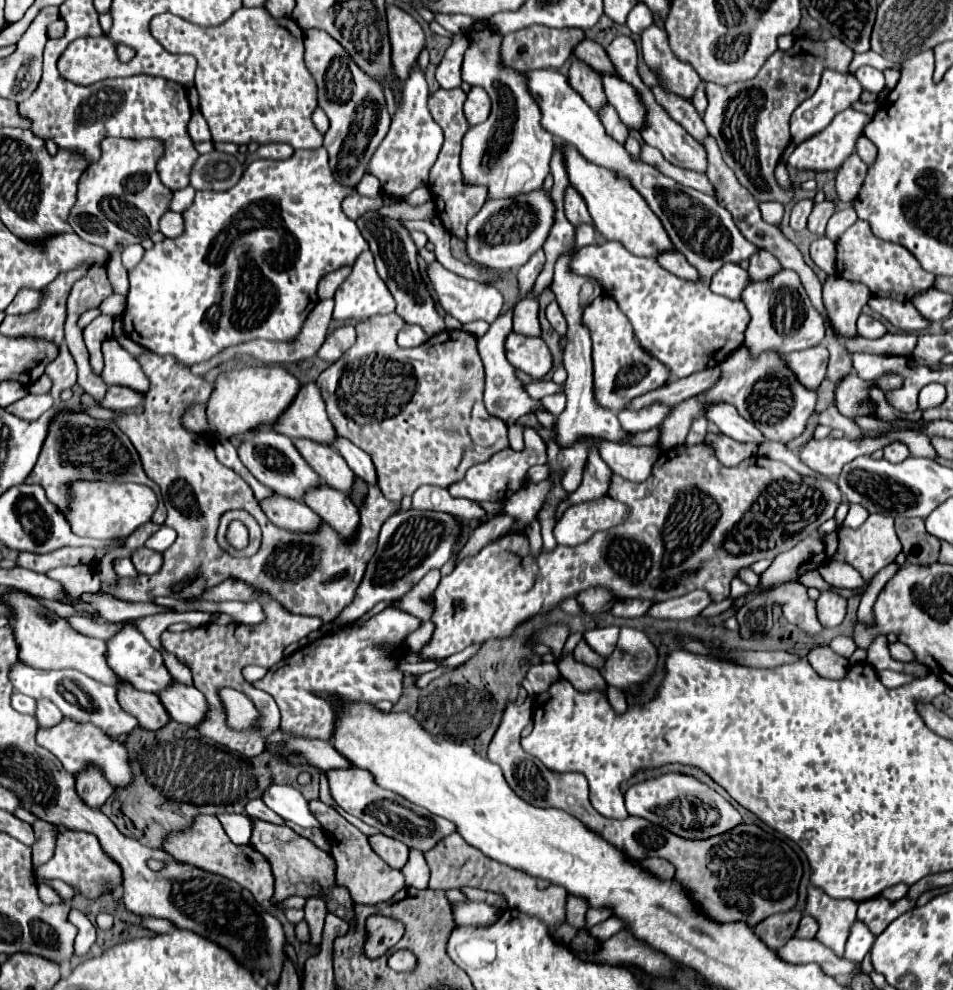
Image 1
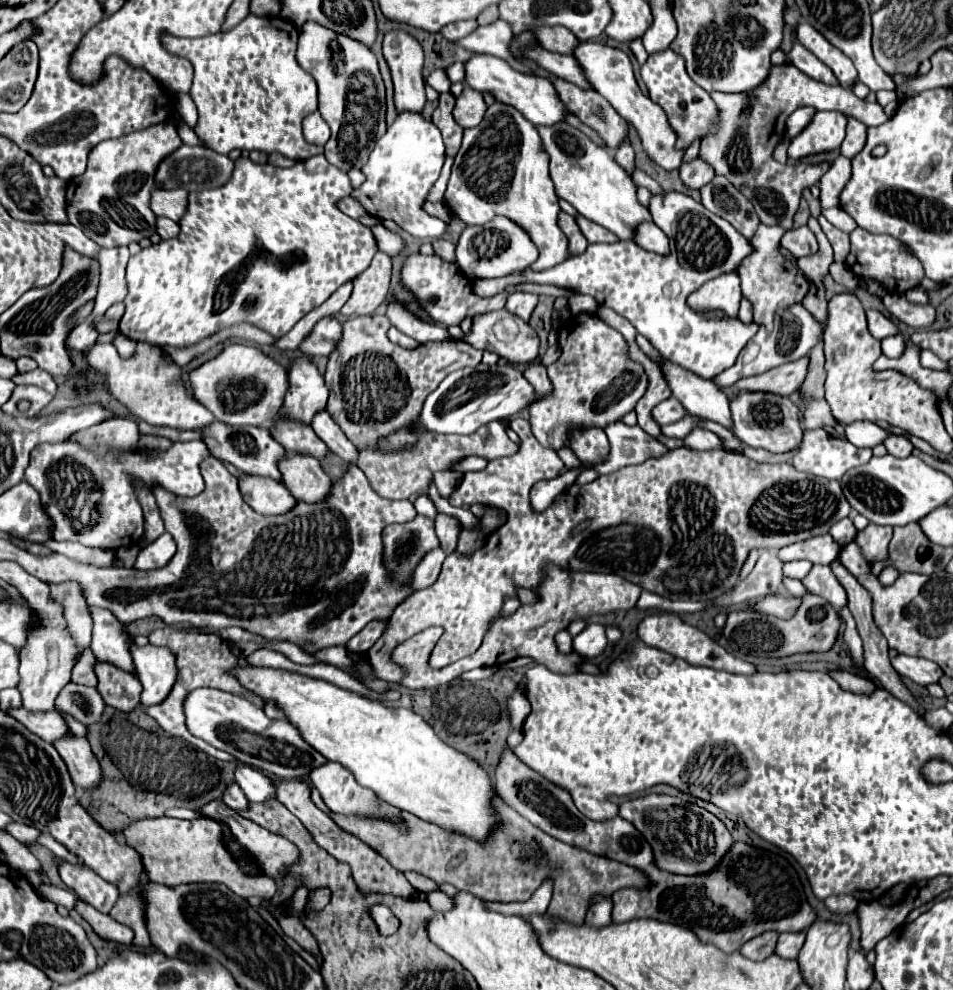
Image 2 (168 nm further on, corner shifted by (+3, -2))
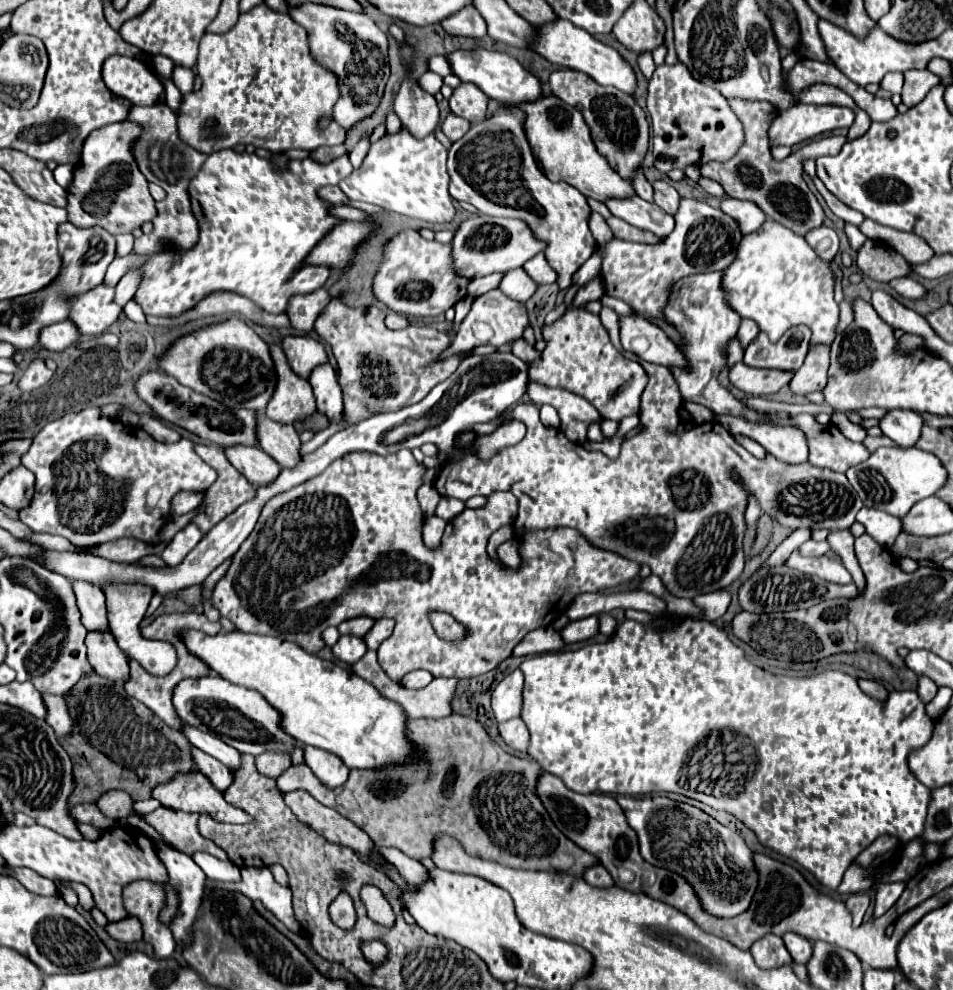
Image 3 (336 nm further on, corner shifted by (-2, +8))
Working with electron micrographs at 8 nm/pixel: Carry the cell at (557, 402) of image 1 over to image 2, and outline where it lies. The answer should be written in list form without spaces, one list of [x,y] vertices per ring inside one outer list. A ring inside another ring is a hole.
[[[533,363],[533,365],[525,371],[525,379],[533,385],[533,389],[535,389],[535,393],[539,393],[539,397],[547,397],[547,395],[551,395],[553,385],[551,385],[551,381],[549,381],[549,377],[547,377],[545,367]]]

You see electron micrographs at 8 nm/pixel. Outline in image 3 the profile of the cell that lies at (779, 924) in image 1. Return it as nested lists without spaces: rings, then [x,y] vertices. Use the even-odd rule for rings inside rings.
[[[766,935],[764,939],[758,939],[752,945],[750,953],[752,953],[752,957],[754,957],[757,966],[762,969],[780,967],[781,963],[794,963],[790,959],[784,943],[776,935]]]

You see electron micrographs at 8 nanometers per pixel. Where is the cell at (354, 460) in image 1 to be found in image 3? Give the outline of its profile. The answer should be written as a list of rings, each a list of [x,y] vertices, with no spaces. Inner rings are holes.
[[[330,363],[318,365],[312,375],[308,377],[308,383],[314,389],[318,411],[322,411],[326,417],[330,417],[334,423],[342,421],[342,389],[336,377],[336,371]]]

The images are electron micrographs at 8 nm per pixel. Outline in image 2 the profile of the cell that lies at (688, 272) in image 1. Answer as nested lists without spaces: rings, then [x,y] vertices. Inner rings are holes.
[[[643,223],[635,231],[635,243],[645,251],[657,255],[669,255],[669,239],[655,223]]]

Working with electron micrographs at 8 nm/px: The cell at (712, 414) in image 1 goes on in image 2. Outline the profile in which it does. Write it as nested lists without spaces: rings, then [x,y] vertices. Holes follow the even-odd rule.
[[[663,361],[665,379],[673,391],[673,397],[687,409],[689,415],[697,415],[707,421],[715,421],[725,429],[731,429],[731,413],[727,395],[715,387],[709,379],[701,379],[695,373],[687,373],[669,361]]]

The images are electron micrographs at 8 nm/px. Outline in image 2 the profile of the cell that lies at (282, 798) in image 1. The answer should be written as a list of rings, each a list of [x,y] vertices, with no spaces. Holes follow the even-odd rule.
[[[239,765],[235,777],[251,803],[267,803],[277,797],[275,781],[259,769],[253,769],[249,765]]]

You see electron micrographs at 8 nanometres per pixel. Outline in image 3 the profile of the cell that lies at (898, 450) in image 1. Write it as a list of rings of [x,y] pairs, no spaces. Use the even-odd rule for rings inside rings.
[[[894,409],[894,411],[888,411],[880,419],[878,427],[882,429],[882,433],[886,437],[896,441],[900,447],[912,447],[920,437],[922,423],[924,421],[922,421],[922,417],[918,413]]]

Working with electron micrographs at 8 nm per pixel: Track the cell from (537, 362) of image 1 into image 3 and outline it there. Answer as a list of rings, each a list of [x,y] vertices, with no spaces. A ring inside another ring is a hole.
[[[492,289],[492,291],[474,299],[470,313],[460,323],[458,333],[452,339],[452,343],[440,353],[440,359],[448,359],[452,355],[458,355],[460,351],[468,351],[468,349],[478,347],[478,345],[500,347],[504,343],[512,343],[512,339],[522,337],[522,331],[526,325],[528,325],[528,313],[524,311],[524,305],[508,299],[500,289]]]

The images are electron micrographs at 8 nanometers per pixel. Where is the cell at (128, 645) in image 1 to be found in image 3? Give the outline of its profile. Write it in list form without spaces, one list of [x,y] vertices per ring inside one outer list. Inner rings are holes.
[[[76,579],[72,581],[72,589],[78,599],[78,609],[82,613],[82,623],[88,631],[108,631],[106,619],[106,603],[104,593],[98,585],[90,581]]]

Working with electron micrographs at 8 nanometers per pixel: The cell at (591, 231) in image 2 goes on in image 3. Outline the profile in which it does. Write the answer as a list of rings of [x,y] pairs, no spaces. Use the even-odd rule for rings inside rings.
[[[610,217],[608,225],[612,227],[614,237],[618,237],[622,241],[634,241],[634,243],[660,243],[662,241],[658,235],[654,235],[650,231],[642,231],[638,227],[632,227],[618,217]]]

